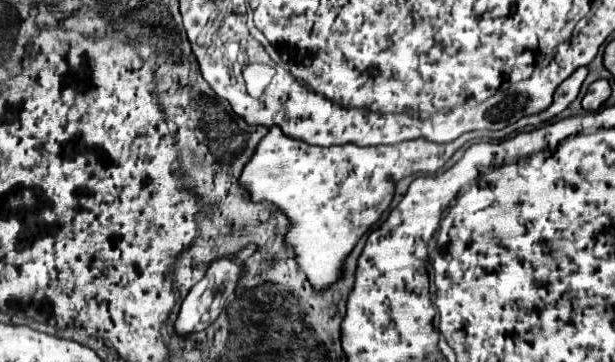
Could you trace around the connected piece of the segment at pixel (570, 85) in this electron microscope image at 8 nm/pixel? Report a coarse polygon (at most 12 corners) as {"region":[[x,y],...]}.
{"region":[[577,68],[559,84],[553,104],[521,126],[549,122],[577,98],[587,68]]}

